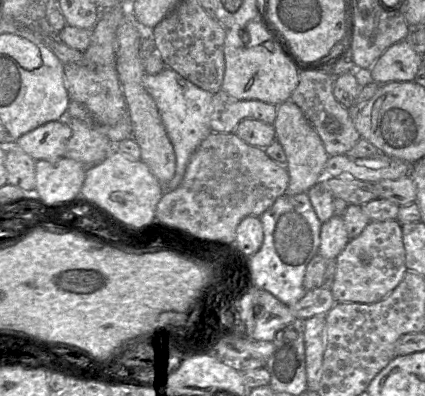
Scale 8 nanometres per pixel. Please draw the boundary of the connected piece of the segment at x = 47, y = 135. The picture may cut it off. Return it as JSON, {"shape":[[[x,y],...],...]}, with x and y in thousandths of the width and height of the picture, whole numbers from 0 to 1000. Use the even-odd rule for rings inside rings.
{"shape":[[[158,301],[106,311],[52,341],[38,371],[54,379],[82,407],[132,409],[153,394],[153,369],[167,343]]]}

